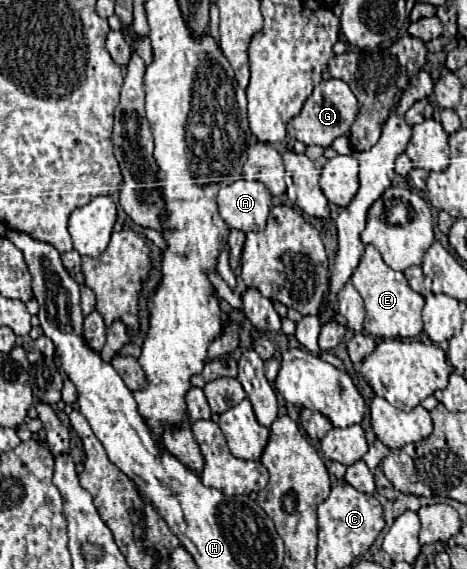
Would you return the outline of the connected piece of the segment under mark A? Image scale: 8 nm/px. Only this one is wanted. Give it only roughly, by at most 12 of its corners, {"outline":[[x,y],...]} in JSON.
{"outline":[[260,181],[218,193],[230,229],[264,231],[272,195]]}

